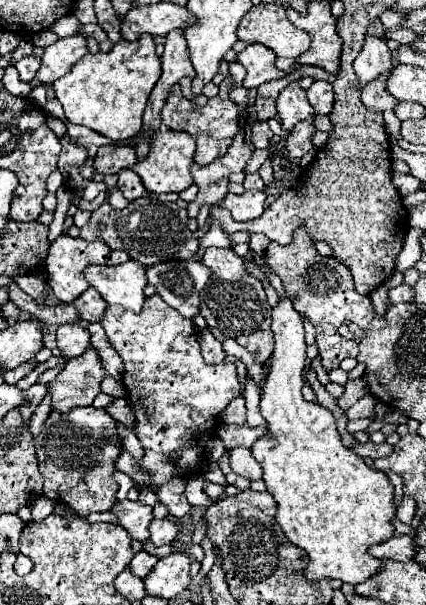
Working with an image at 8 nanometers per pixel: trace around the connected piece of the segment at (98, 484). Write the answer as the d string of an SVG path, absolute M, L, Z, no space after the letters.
M86 406L76 408L66 416L52 412L40 430L36 456L44 476L46 498L70 506L82 518L92 512L108 512L114 506L118 484L114 482L112 472L118 444L114 444L114 418L106 410Z

